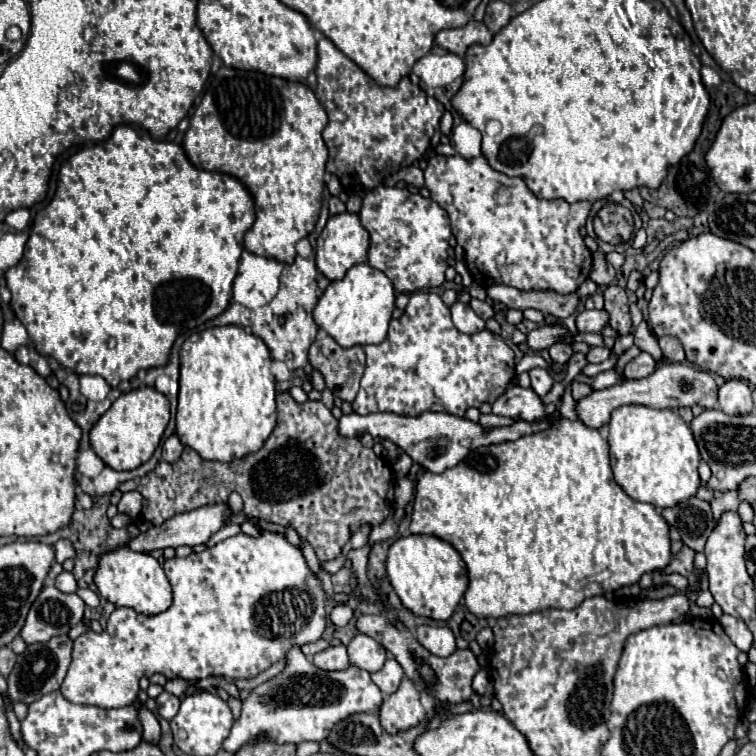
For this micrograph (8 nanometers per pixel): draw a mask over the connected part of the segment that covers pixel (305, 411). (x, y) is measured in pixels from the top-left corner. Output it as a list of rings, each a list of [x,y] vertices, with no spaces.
[[[286,390],[276,396],[276,404],[278,404],[278,424],[272,430],[270,438],[264,442],[264,446],[256,454],[248,454],[232,462],[208,462],[208,460],[202,460],[198,452],[194,452],[192,448],[184,448],[178,462],[174,464],[160,462],[144,478],[124,482],[120,486],[120,492],[138,490],[144,498],[142,516],[156,526],[160,526],[174,514],[190,512],[192,508],[200,508],[206,504],[226,502],[230,492],[238,492],[244,500],[246,516],[256,516],[260,520],[268,520],[280,526],[292,524],[296,532],[314,546],[320,562],[336,558],[342,546],[350,540],[352,532],[360,530],[362,524],[376,526],[388,518],[392,504],[394,504],[392,470],[370,448],[362,446],[358,438],[340,436],[336,430],[338,420],[320,400],[318,402],[306,400],[298,404]]]

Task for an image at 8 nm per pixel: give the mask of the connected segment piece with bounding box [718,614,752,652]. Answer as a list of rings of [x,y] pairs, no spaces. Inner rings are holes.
[[[722,614],[718,618],[718,622],[722,624],[724,632],[728,632],[730,640],[738,646],[738,650],[742,650],[742,652],[750,650],[750,646],[752,646],[752,632],[748,630],[748,626],[742,620],[738,620],[738,618],[730,616],[730,614]]]

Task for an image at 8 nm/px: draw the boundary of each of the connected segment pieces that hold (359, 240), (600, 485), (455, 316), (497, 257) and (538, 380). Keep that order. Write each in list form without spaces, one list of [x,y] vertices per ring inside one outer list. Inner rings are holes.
[[[350,212],[334,214],[328,218],[322,234],[318,236],[316,266],[328,280],[340,280],[348,268],[352,268],[354,264],[366,262],[368,246],[370,246],[370,238],[368,238],[366,228],[360,224],[358,214],[350,214]]]
[[[558,418],[550,430],[544,430],[544,432],[538,432],[532,436],[522,436],[520,440],[514,440],[514,442],[476,448],[476,452],[472,452],[460,464],[456,464],[454,468],[448,468],[448,472],[442,472],[442,474],[424,472],[416,484],[416,496],[414,496],[414,504],[412,504],[412,520],[410,520],[409,530],[412,534],[438,536],[456,548],[456,552],[466,562],[466,568],[470,566],[470,582],[468,582],[466,594],[464,594],[464,604],[478,618],[532,614],[532,612],[544,610],[544,608],[572,610],[584,598],[592,598],[598,594],[610,594],[622,586],[636,584],[644,572],[662,570],[670,562],[670,538],[668,538],[666,520],[654,510],[652,504],[632,500],[614,482],[610,458],[608,458],[608,442],[604,440],[604,436],[596,428],[588,428],[586,424],[580,424],[580,420],[570,422],[566,418]]]
[[[456,302],[452,308],[452,320],[454,320],[454,326],[464,332],[464,334],[474,334],[474,332],[480,332],[484,330],[484,320],[480,320],[474,310],[470,308],[470,304],[462,304],[462,302]]]
[[[460,154],[456,156],[432,156],[428,160],[428,168],[424,170],[424,176],[426,176],[426,188],[430,192],[430,198],[436,200],[450,216],[450,224],[452,224],[452,234],[456,238],[456,242],[464,248],[464,258],[466,258],[466,266],[470,270],[470,274],[474,276],[474,282],[478,282],[482,288],[488,288],[488,286],[494,286],[494,284],[506,284],[506,286],[514,286],[514,288],[520,288],[520,290],[554,290],[558,294],[570,294],[570,292],[576,292],[578,286],[588,278],[590,270],[592,270],[592,252],[586,248],[584,244],[584,238],[580,236],[580,228],[586,224],[586,218],[590,214],[590,208],[592,204],[590,202],[566,202],[566,200],[540,200],[532,194],[532,190],[526,186],[526,182],[522,178],[508,178],[500,172],[496,172],[488,160],[484,156],[480,158],[462,158]],[[500,190],[506,190],[510,192],[510,202],[508,204],[502,204],[500,202]]]
[[[534,368],[530,370],[530,378],[532,378],[532,388],[538,396],[546,396],[550,392],[550,388],[554,386],[554,378],[548,370],[544,368]]]

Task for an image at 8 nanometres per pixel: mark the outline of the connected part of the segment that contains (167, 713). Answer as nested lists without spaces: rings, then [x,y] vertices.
[[[162,692],[162,694],[156,698],[156,702],[158,702],[158,714],[160,714],[162,718],[166,718],[166,720],[172,720],[172,718],[176,716],[178,708],[180,708],[180,698],[172,696],[170,692]]]

